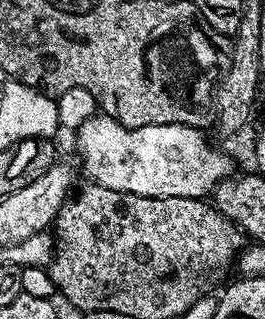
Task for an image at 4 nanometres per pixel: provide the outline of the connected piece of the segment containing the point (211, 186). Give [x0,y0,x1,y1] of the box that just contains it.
[77,112,233,199]

